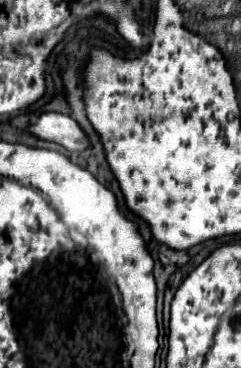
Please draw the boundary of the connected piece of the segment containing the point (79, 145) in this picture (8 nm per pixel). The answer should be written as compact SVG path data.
M54 111L42 113L26 131L38 139L64 145L68 151L84 151L88 147L88 137L70 115Z

